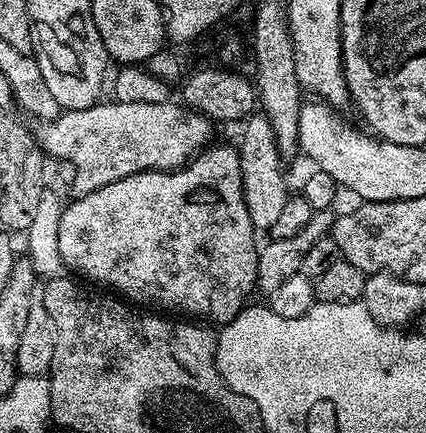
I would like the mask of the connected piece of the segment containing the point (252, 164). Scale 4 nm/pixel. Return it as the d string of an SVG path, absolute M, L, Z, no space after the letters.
M255 113L245 120L242 131L240 154L242 156L242 192L244 205L248 205L248 217L259 232L269 232L270 226L280 218L288 194L286 179L282 176L284 160L278 154L278 146L272 133L270 120L261 113Z

